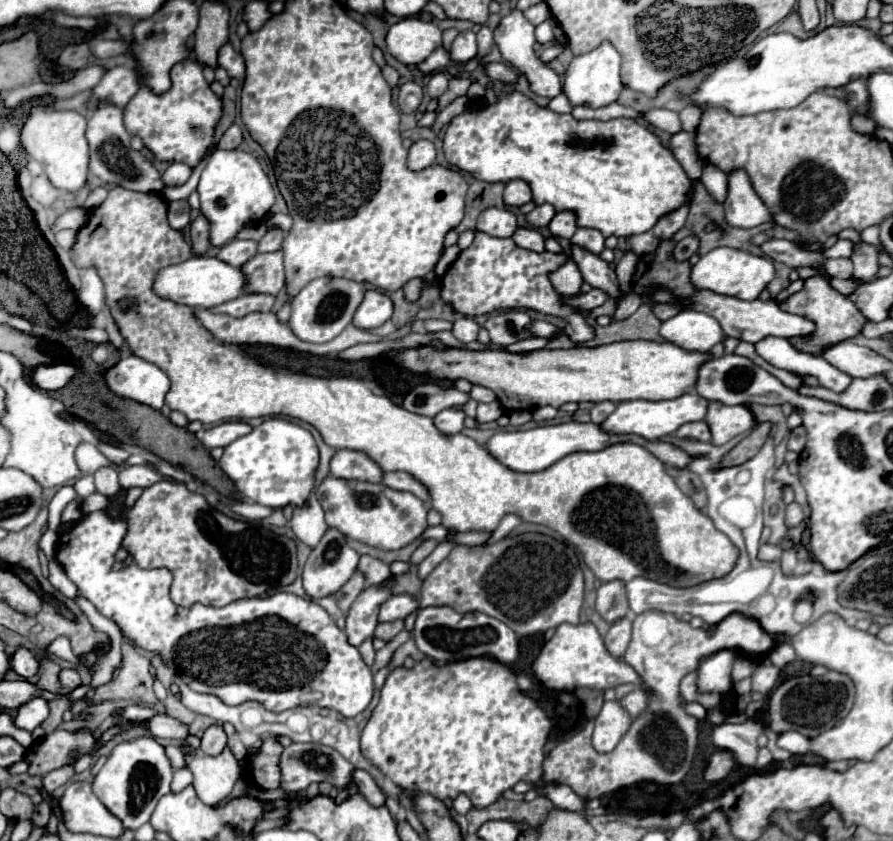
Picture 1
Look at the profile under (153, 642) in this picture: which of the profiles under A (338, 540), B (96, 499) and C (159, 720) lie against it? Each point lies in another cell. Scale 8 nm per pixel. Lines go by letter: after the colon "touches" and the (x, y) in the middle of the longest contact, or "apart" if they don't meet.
A: touches (308, 597)
B: touches (93, 511)
C: apart

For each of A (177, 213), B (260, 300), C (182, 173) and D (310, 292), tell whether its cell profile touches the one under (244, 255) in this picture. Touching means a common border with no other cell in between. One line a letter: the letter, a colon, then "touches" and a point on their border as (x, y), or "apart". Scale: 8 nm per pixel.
A: apart
B: apart
C: apart
D: apart

